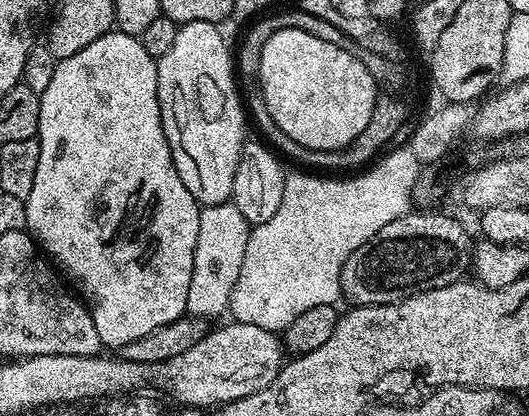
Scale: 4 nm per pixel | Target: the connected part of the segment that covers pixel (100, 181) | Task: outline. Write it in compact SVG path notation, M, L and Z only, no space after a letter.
M114 29L86 45L81 52L59 60L54 69L54 78L40 95L38 138L38 169L34 176L34 185L30 188L30 197L24 200L27 230L42 248L43 254L67 276L70 283L72 278L71 286L91 313L101 344L105 348L119 349L122 345L130 345L130 341L138 341L138 337L146 337L146 333L154 333L154 329L170 325L170 321L181 318L188 309L186 293L190 293L190 277L194 273L194 249L198 241L201 204L196 202L190 189L182 185L182 177L178 177L178 169L174 169L172 147L166 141L166 133L162 129L156 60L150 57L150 53L146 53L143 40L139 36Z

